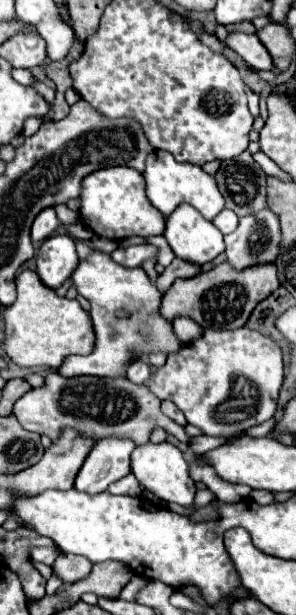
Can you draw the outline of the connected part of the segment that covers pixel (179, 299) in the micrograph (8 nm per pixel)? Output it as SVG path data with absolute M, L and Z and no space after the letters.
M228 262L202 272L198 276L176 280L172 288L164 294L160 312L164 318L174 320L176 316L188 316L198 322L202 328L216 328L216 330L234 330L242 328L254 310L254 306L272 294L280 286L276 276L276 266L270 264L256 264L242 270L232 268Z

